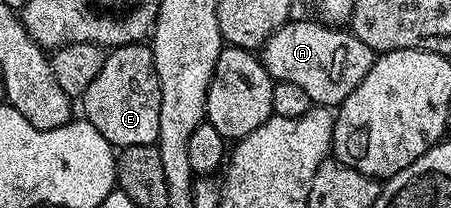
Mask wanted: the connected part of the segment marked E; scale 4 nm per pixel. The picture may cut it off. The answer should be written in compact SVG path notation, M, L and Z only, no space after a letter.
M140 42L110 49L97 78L81 97L81 104L82 115L116 149L155 144L161 122L161 86L150 47Z

